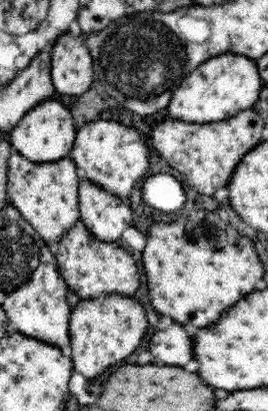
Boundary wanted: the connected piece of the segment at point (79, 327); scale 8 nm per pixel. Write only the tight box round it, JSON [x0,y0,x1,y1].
[69,293,146,379]

